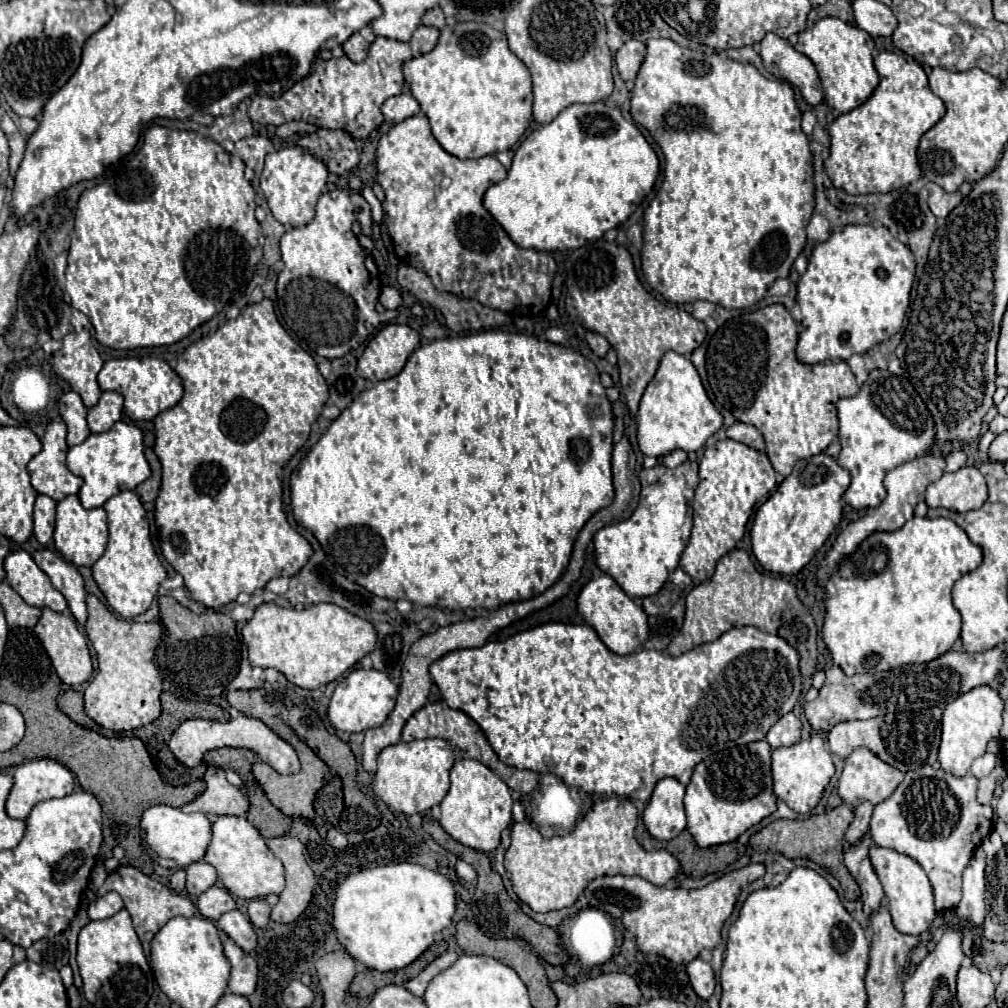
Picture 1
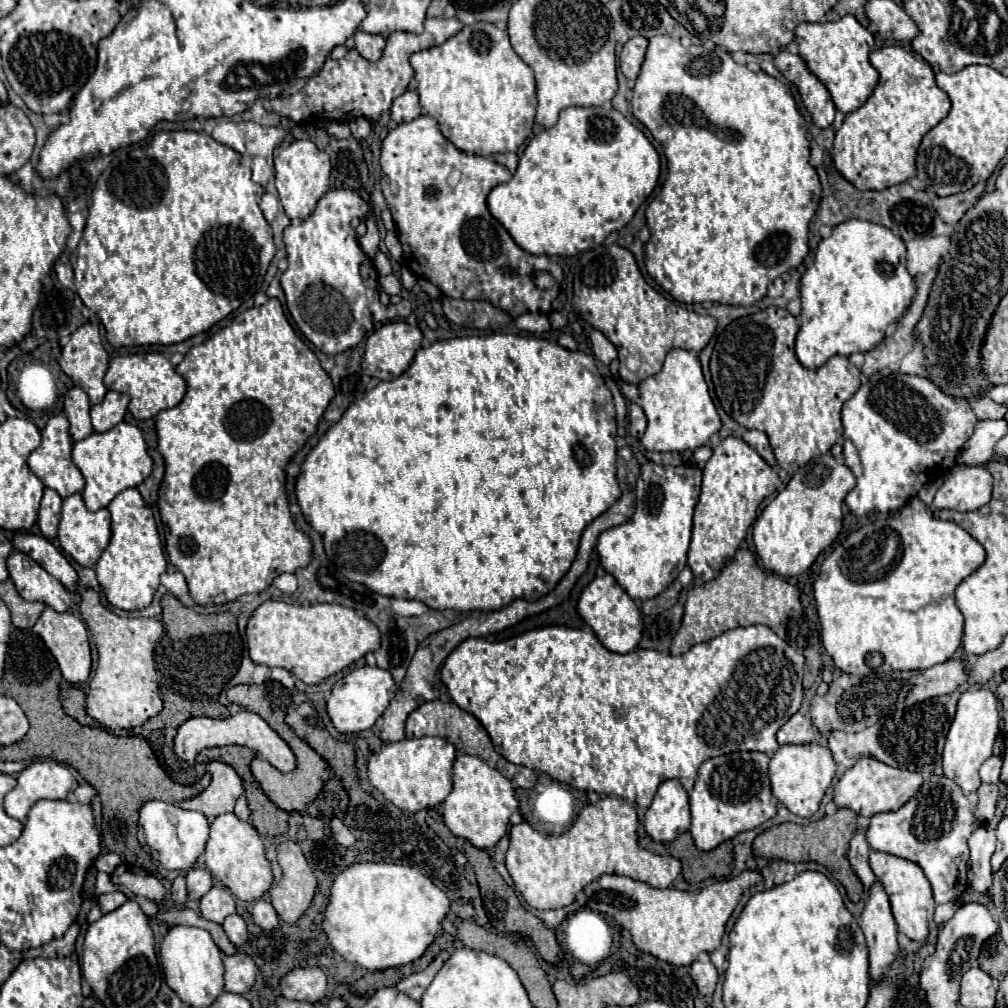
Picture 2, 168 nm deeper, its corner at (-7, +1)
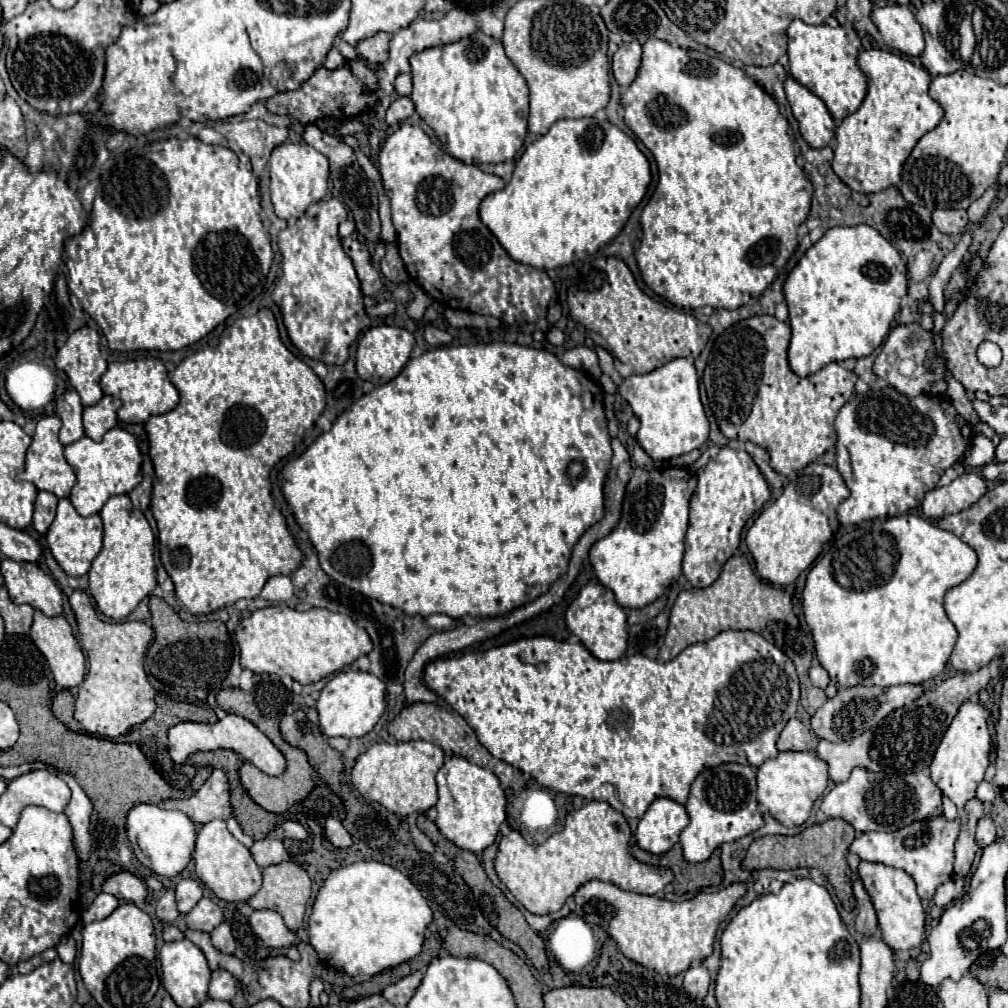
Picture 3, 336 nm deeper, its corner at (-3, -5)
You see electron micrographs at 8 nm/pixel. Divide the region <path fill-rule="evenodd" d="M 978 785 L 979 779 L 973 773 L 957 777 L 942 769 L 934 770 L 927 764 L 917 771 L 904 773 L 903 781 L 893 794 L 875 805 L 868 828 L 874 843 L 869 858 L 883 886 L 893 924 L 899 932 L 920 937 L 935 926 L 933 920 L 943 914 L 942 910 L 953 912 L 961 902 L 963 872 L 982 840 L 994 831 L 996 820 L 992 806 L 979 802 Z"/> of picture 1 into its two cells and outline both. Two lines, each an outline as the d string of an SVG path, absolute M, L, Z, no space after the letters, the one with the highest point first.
M930 764L917 771L904 773L903 781L893 794L875 805L869 823L869 835L874 845L906 854L920 864L933 886L934 903L939 915L942 910L955 911L962 899L963 872L970 864L982 840L994 831L995 813L990 804L982 804L977 798L979 779L973 773L963 777L952 776L945 770L934 770Z
M872 845L870 848L869 858L883 886L885 901L895 928L903 934L918 937L926 931L930 931L936 924L933 924L935 916L940 915L935 908L933 886L920 864L906 854L876 845Z

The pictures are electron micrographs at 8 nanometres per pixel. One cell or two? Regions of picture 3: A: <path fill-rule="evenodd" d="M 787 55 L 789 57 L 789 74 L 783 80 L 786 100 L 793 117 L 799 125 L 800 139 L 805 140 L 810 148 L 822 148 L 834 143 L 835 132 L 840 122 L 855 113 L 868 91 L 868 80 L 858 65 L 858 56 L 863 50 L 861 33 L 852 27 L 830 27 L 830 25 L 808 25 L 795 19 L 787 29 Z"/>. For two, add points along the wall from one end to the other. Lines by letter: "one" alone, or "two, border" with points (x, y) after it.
A: two, border (788, 75), (809, 88), (825, 104), (827, 111), (838, 124)

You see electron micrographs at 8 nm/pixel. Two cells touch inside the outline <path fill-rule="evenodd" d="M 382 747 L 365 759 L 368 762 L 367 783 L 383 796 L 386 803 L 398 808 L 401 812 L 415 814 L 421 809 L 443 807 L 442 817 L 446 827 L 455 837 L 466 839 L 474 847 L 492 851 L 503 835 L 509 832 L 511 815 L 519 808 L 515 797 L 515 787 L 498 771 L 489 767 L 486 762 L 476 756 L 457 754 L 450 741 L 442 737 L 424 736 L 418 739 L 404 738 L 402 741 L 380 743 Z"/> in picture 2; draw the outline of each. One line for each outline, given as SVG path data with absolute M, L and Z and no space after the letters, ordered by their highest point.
M424 736L418 739L380 743L382 747L365 759L368 762L367 783L383 796L386 803L401 812L415 814L421 809L432 809L442 804L452 789L452 767L457 752L442 737Z
M457 754L452 767L452 789L442 802L443 821L455 837L466 839L474 847L492 851L509 832L511 815L519 808L515 787L498 771L476 756Z

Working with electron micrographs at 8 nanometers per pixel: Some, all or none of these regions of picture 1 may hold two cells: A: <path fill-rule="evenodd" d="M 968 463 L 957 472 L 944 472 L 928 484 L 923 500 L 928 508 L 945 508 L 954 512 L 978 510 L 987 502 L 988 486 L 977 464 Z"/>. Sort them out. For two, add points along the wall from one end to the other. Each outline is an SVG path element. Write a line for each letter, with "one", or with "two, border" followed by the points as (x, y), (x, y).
A: one

